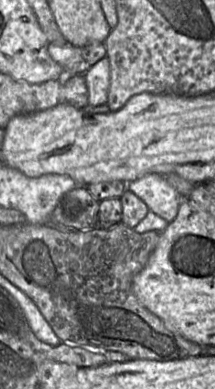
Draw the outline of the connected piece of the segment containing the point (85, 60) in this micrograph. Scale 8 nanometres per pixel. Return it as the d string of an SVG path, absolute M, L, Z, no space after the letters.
M69 43L63 46L50 44L48 51L67 74L85 74L95 63L107 56L104 43L87 47L77 47Z

